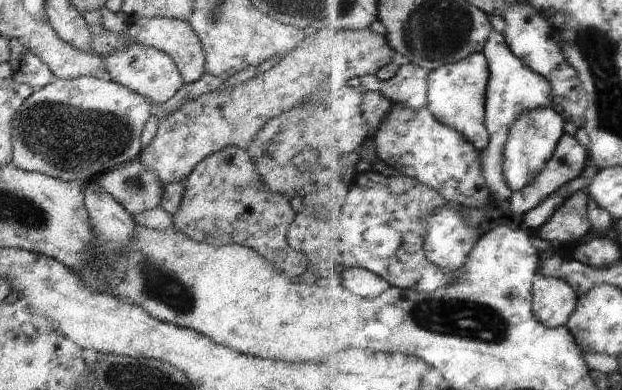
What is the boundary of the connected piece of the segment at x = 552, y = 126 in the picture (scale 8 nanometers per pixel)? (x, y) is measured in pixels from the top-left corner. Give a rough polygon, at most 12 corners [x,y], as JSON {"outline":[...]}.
{"outline":[[554,108],[510,130],[504,170],[515,192],[544,172],[566,132]]}

